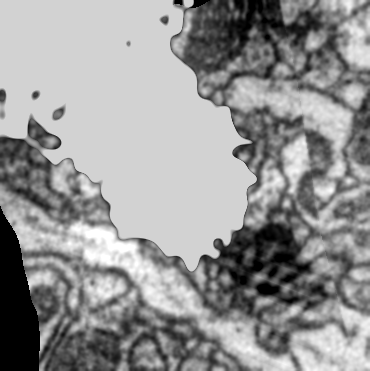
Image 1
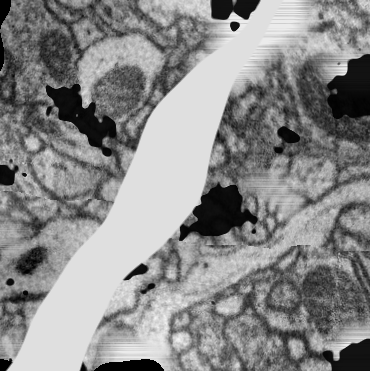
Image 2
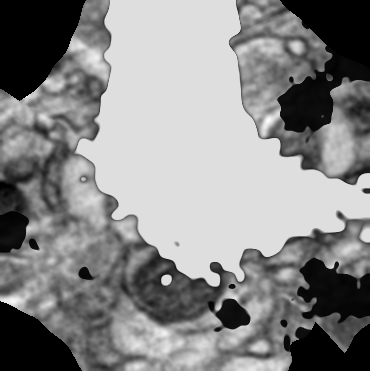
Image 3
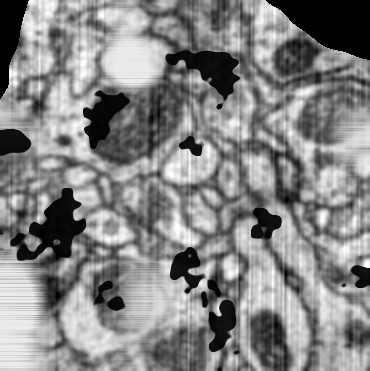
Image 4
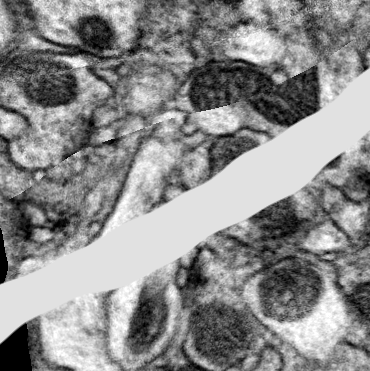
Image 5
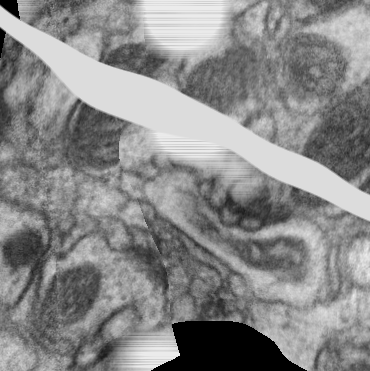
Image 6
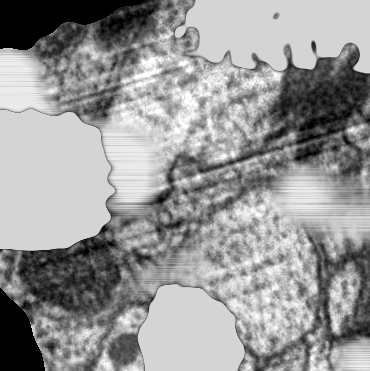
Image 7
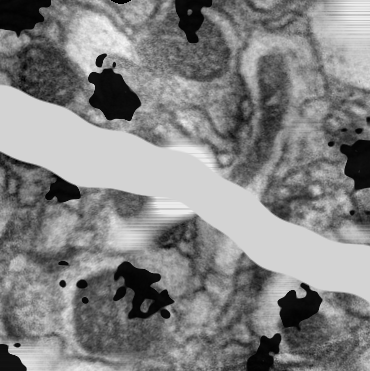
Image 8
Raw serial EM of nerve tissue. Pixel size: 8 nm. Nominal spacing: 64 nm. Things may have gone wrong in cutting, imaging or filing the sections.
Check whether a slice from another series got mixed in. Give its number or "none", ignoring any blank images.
7

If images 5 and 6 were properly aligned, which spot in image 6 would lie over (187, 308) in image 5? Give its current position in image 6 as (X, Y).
(289, 213)

